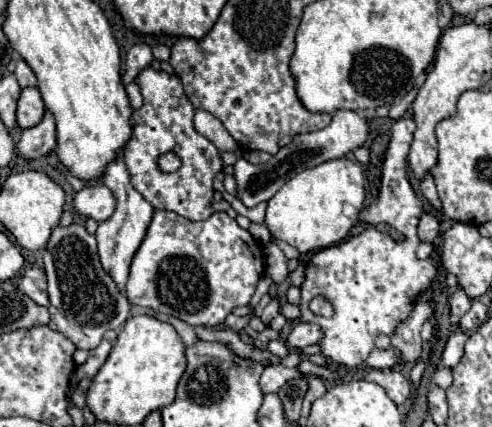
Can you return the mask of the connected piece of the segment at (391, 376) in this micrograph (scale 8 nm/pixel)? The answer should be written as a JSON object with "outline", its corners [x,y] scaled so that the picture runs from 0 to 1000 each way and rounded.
{"outline":[[[750,867],[742,876],[746,895],[762,895],[774,909],[783,909],[787,927],[811,951],[827,937],[831,913],[835,913],[835,895],[811,871],[811,867]]]}

